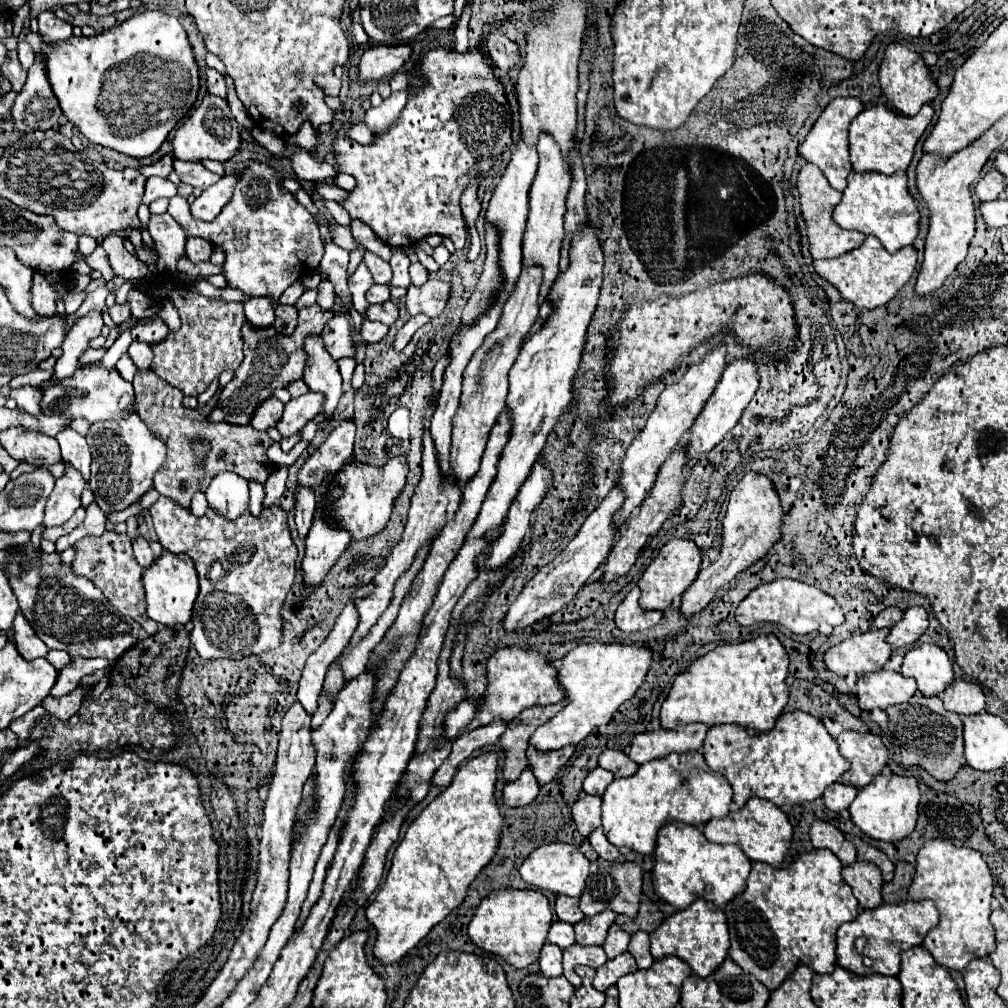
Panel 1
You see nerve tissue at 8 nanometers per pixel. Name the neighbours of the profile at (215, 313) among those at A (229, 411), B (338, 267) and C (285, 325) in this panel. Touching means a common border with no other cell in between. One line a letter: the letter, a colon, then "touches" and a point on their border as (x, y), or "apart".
A: touches (241, 332)
B: apart
C: apart

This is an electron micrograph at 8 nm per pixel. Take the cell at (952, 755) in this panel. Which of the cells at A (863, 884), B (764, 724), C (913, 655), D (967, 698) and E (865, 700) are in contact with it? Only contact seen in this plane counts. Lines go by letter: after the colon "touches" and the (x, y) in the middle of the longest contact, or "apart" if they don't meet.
A: apart
B: apart
C: touches (928, 696)
D: touches (949, 709)
E: touches (900, 703)

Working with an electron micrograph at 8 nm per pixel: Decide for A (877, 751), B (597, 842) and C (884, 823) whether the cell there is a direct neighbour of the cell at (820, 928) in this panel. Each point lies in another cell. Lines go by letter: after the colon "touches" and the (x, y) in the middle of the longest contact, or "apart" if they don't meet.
A: apart
B: apart
C: apart

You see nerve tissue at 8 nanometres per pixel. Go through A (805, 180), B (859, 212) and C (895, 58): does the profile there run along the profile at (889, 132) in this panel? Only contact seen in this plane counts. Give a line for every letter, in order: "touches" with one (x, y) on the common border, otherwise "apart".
A: apart
B: touches (878, 172)
C: touches (905, 115)

